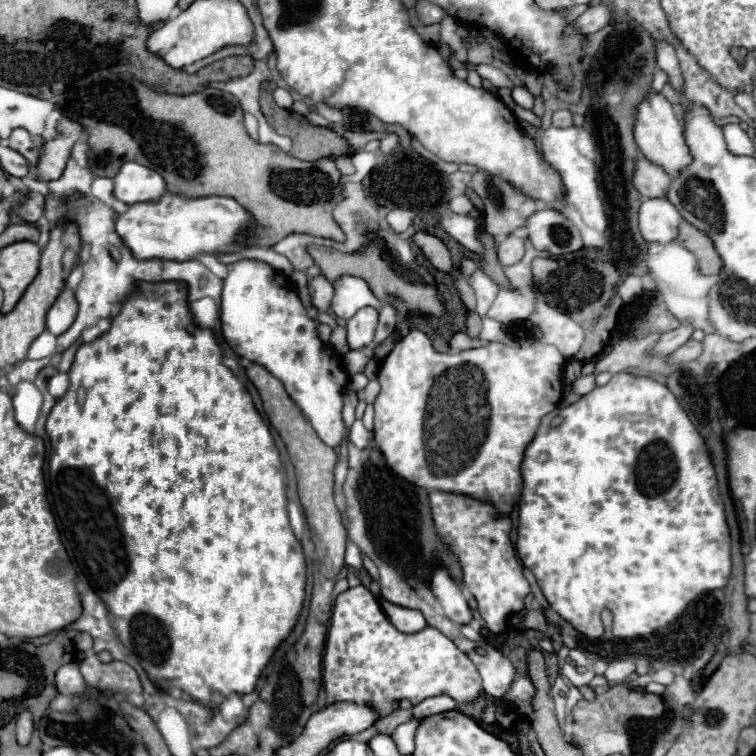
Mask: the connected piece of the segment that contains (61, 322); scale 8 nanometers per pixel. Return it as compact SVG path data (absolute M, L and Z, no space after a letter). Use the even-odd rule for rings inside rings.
M66 288L58 296L58 300L52 304L52 308L46 314L46 328L54 336L60 336L72 326L72 320L76 318L76 298L74 294Z

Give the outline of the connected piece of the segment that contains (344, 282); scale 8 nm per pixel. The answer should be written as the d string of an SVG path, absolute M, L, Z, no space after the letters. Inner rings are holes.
M344 276L334 282L334 298L332 298L332 312L338 318L352 318L360 308L374 306L380 308L378 298L372 294L368 284L362 278Z

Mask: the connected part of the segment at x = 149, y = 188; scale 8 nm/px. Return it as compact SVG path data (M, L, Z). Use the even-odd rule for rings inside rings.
M126 162L114 176L114 196L126 204L158 200L164 192L164 178L138 162Z

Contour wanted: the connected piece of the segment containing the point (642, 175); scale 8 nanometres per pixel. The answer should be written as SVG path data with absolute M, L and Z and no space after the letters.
M640 156L640 164L636 164L636 176L632 182L644 198L662 198L668 192L672 178L662 168L656 168L656 164Z

